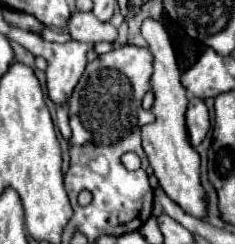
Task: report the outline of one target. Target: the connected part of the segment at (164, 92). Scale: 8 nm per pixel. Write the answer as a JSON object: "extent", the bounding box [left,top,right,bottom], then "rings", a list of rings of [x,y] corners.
{"extent":[142,19,208,217],"rings":[[[146,19],[142,23],[142,37],[148,41],[148,47],[154,55],[154,73],[152,73],[152,91],[154,91],[154,107],[152,113],[156,115],[156,121],[152,125],[146,125],[142,129],[142,147],[148,155],[150,167],[154,169],[154,175],[160,181],[160,187],[164,193],[182,207],[192,217],[206,217],[208,215],[208,203],[206,203],[206,191],[200,181],[200,155],[188,141],[186,131],[186,89],[180,83],[180,69],[174,57],[174,49],[170,43],[168,33],[164,27],[154,21]]]}

